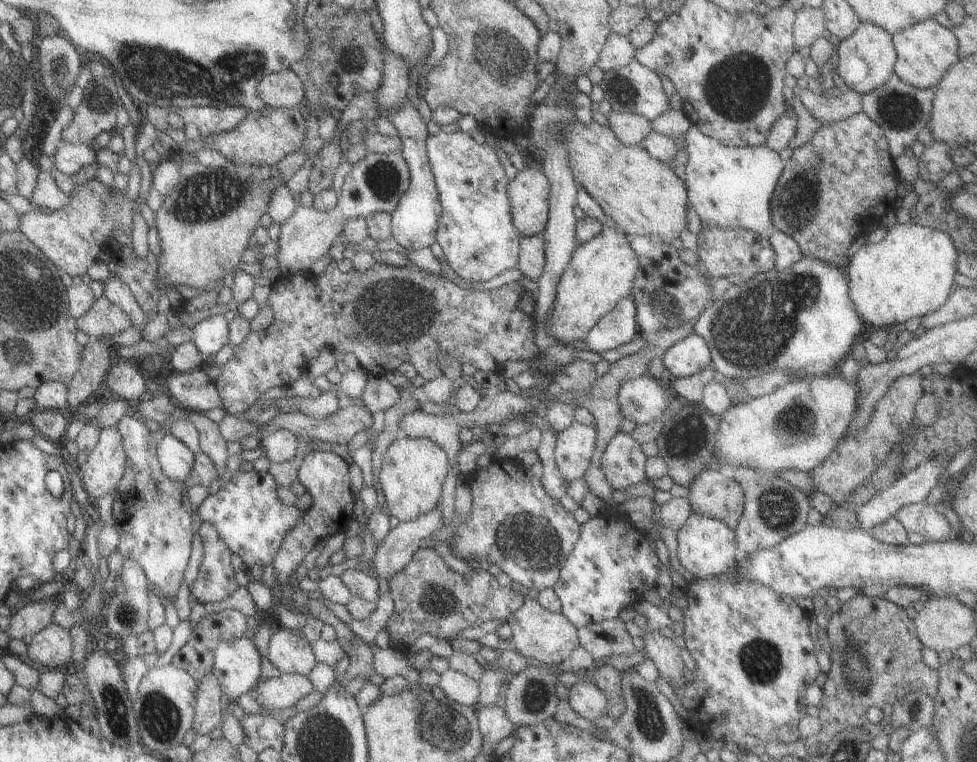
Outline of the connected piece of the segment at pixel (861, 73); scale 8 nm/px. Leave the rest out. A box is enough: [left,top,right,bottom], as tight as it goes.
[834,21,896,95]

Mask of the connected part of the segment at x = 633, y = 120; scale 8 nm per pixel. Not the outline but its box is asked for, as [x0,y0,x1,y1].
[607,111,652,146]

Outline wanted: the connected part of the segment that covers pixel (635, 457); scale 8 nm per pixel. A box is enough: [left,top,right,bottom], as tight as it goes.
[600,432,648,489]

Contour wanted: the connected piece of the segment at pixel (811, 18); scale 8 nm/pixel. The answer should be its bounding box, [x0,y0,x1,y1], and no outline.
[792,5,826,51]

